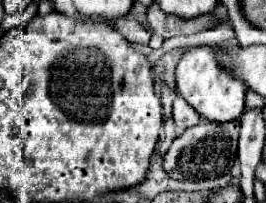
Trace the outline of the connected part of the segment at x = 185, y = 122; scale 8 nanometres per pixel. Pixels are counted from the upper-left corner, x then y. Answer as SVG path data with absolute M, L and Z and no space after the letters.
M180 97L174 101L174 109L172 109L172 115L174 115L174 123L180 131L188 129L188 127L194 127L198 125L202 119L198 117L198 113Z

